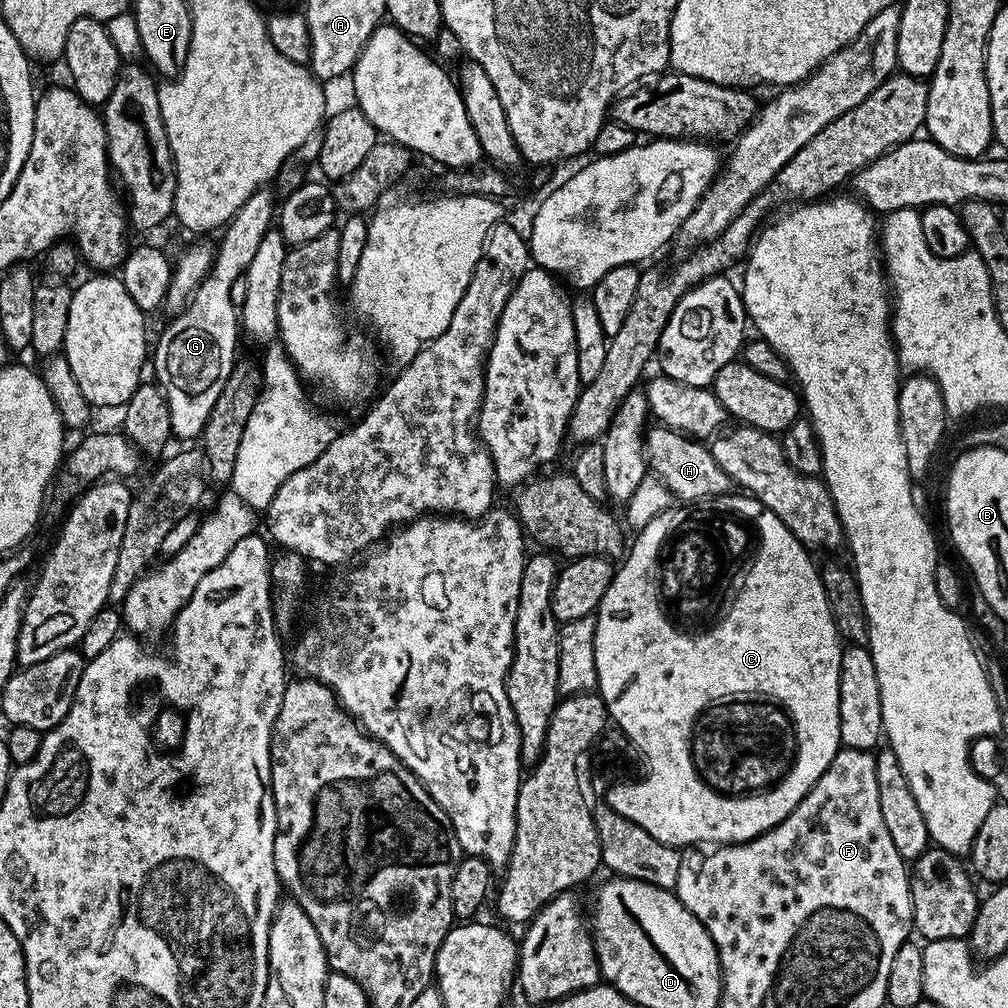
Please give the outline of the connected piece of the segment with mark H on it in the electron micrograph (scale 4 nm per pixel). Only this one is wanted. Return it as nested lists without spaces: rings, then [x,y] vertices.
[[[663,426],[651,427],[645,435],[645,453],[649,469],[661,480],[671,495],[694,502],[727,495],[732,483],[726,473],[717,466],[711,451],[695,439]]]

